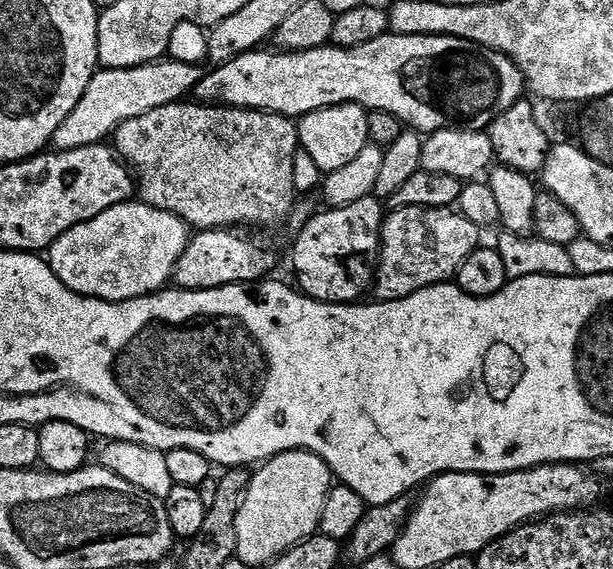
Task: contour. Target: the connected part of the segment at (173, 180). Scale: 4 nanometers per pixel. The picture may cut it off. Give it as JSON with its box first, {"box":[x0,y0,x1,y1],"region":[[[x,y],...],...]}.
{"box":[115,101,299,229],"region":[[[178,101],[171,105],[156,107],[139,117],[131,117],[129,121],[123,121],[121,125],[116,127],[115,140],[117,139],[117,143],[115,142],[115,150],[130,168],[136,169],[135,175],[139,180],[140,202],[175,213],[193,229],[228,229],[238,225],[253,225],[249,223],[273,223],[283,215],[288,216],[295,206],[291,165],[295,153],[299,150],[297,123],[290,116],[275,115],[271,111],[251,111],[248,107],[198,105],[196,102],[193,102],[194,104],[189,102]]]}

